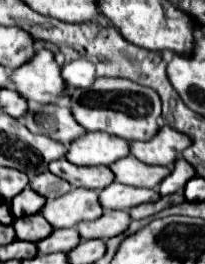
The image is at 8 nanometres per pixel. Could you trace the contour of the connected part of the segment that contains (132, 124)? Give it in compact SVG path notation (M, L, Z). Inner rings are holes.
M95 79L89 89L75 89L71 95L71 113L77 123L87 131L105 131L127 141L147 141L159 129L161 99L159 95L143 85L129 79Z

